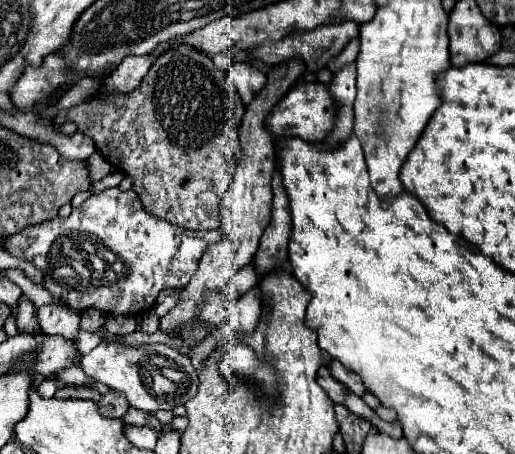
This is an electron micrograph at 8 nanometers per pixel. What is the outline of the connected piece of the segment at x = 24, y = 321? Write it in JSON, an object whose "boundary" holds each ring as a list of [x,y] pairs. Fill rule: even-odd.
{"boundary":[[[24,295],[16,309],[16,323],[18,323],[18,329],[24,333],[40,333],[38,319],[36,319],[36,307]]]}

